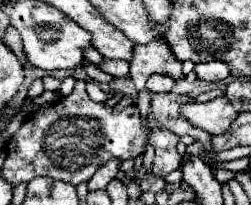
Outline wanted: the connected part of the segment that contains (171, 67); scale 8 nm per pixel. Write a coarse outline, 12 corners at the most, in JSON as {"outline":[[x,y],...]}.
{"outline":[[165,39],[133,43],[129,77],[139,91],[151,73],[183,77]]}

